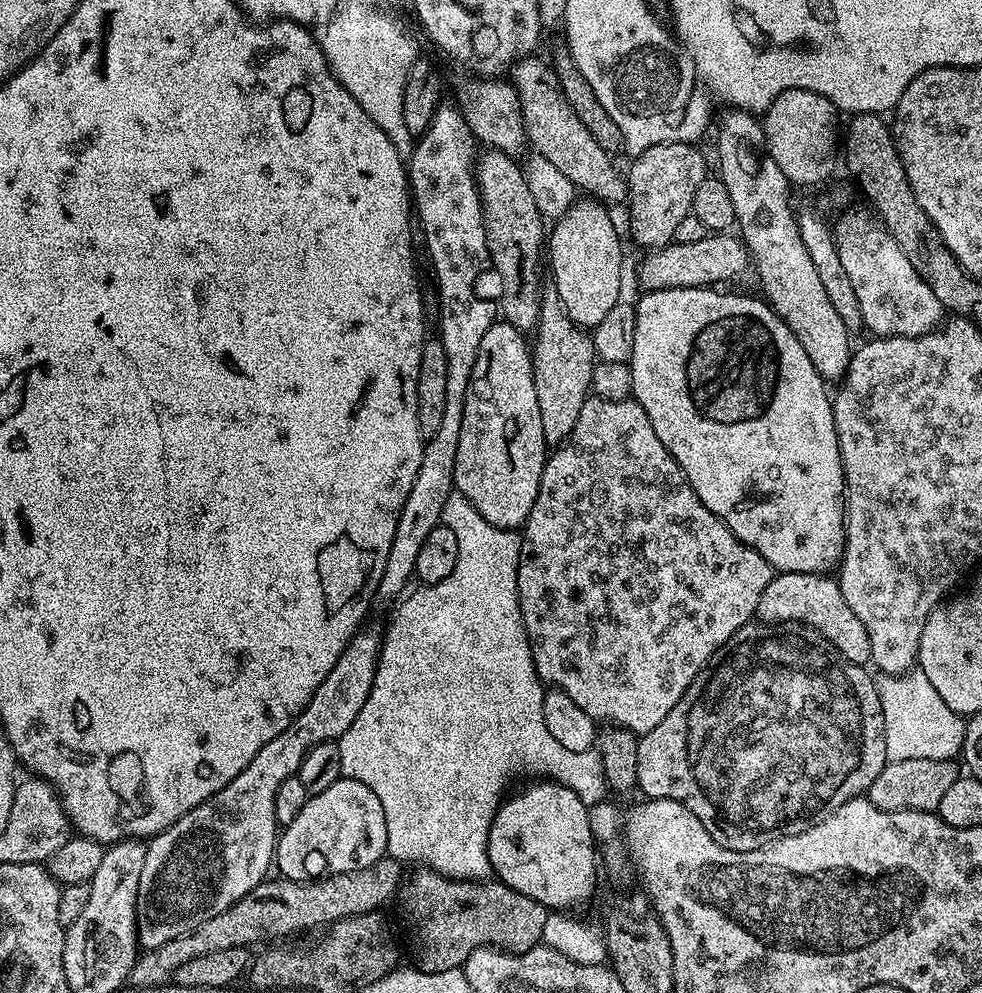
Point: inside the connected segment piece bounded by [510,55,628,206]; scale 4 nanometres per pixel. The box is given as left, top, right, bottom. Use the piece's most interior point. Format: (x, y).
(550, 124)

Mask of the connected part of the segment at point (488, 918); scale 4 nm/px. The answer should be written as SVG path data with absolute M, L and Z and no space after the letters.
M427 866L413 868L409 876L407 873L398 901L408 932L416 939L414 964L421 972L463 969L466 958L479 948L529 952L541 943L549 909L534 902L534 898L518 894L518 890L495 878L452 880Z

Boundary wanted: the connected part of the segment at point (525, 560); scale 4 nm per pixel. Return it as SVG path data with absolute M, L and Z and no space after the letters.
M593 395L578 413L574 430L556 452L544 461L542 478L538 486L538 498L534 498L534 510L530 510L528 523L522 529L520 561L518 562L518 598L528 641L532 643L532 657L536 672L545 685L565 692L578 710L586 710L588 717L608 726L628 729L635 734L654 730L670 710L686 694L690 682L708 665L708 659L723 644L737 635L736 632L748 619L756 616L758 598L762 590L770 586L774 569L758 550L746 546L716 515L694 494L686 474L678 462L662 446L662 438L654 434L646 410L635 398L604 400Z

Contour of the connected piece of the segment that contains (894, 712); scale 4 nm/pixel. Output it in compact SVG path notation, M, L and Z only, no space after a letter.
M919 670L906 672L902 676L881 675L876 680L876 689L882 702L884 715L884 733L886 734L886 754L889 760L905 760L906 758L934 758L935 760L956 760L964 747L965 717L958 715L946 702L942 702L942 694L930 686L930 678Z

